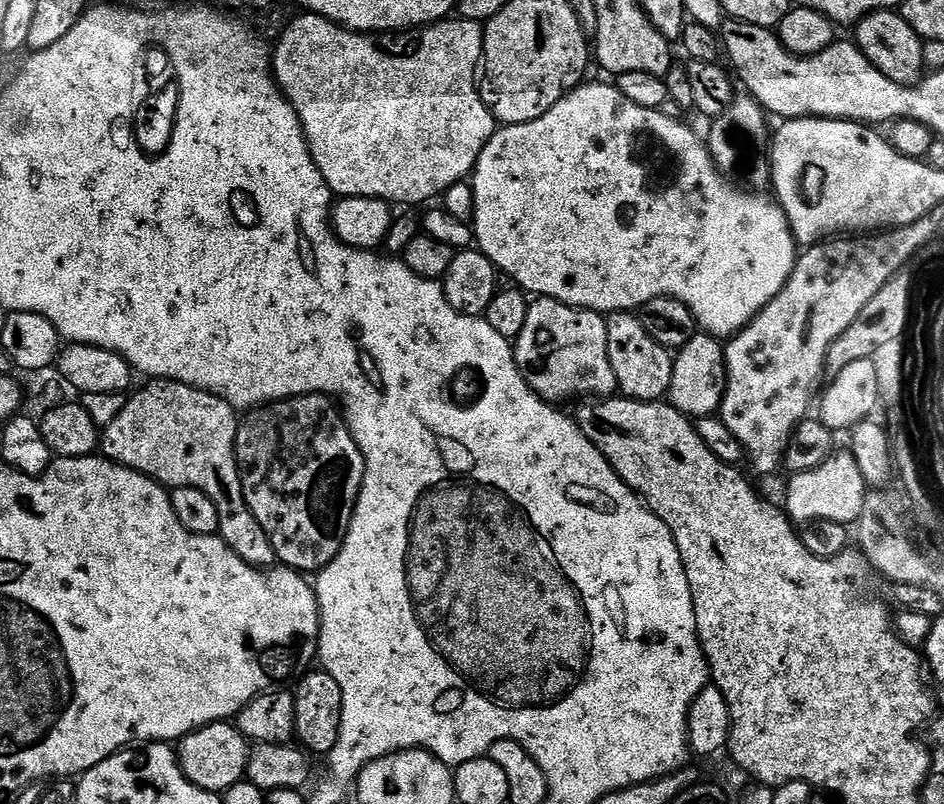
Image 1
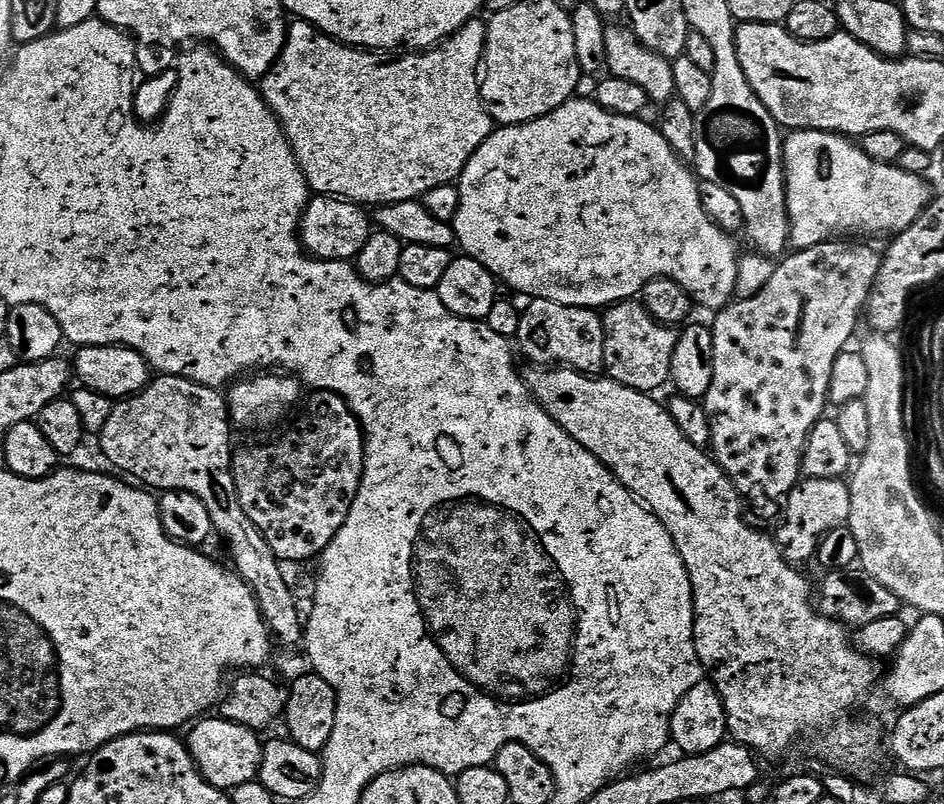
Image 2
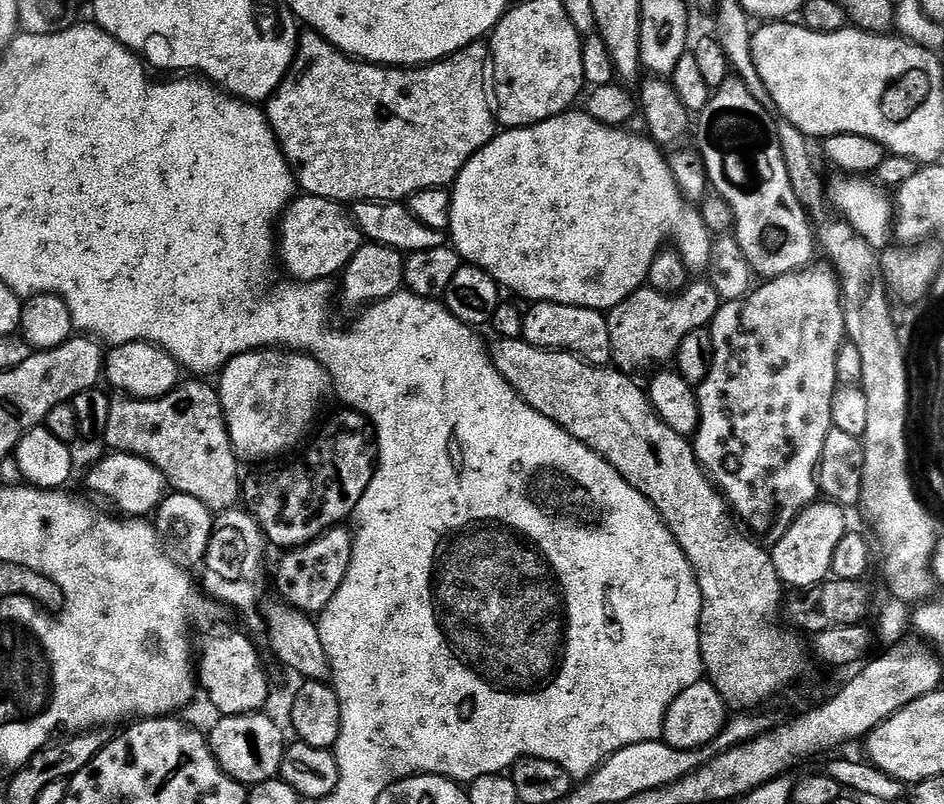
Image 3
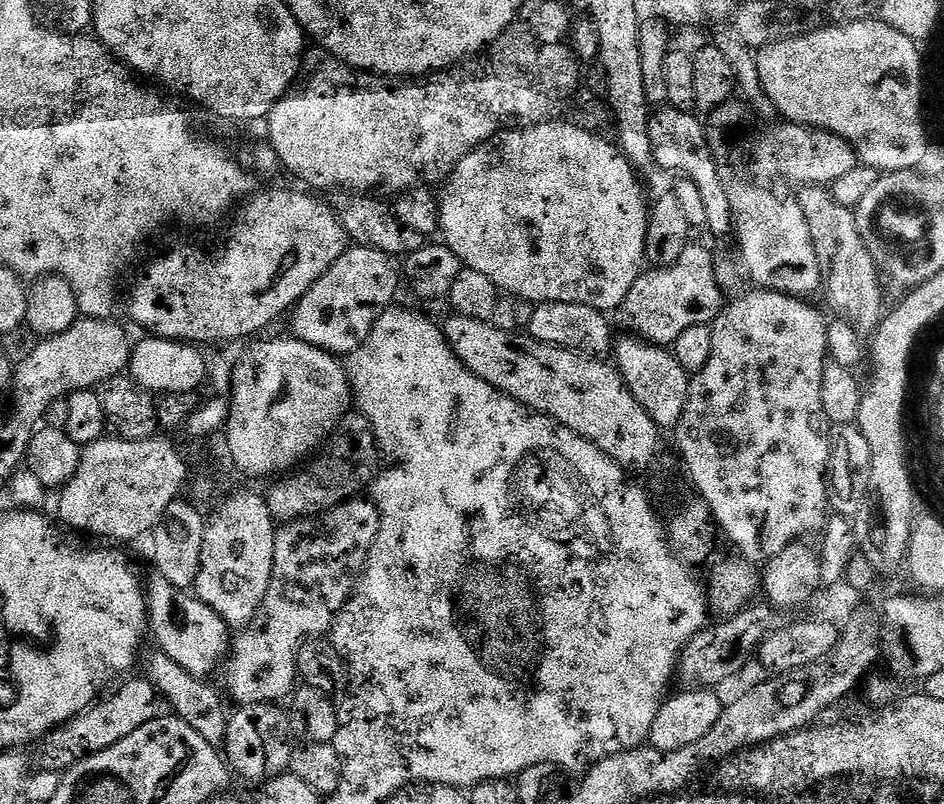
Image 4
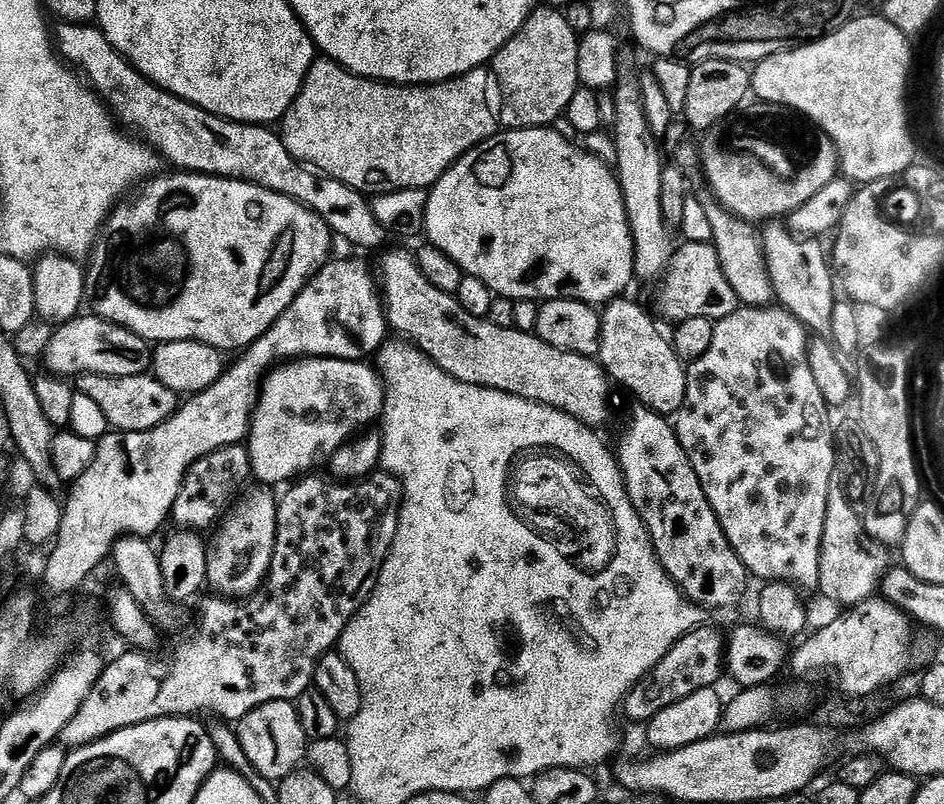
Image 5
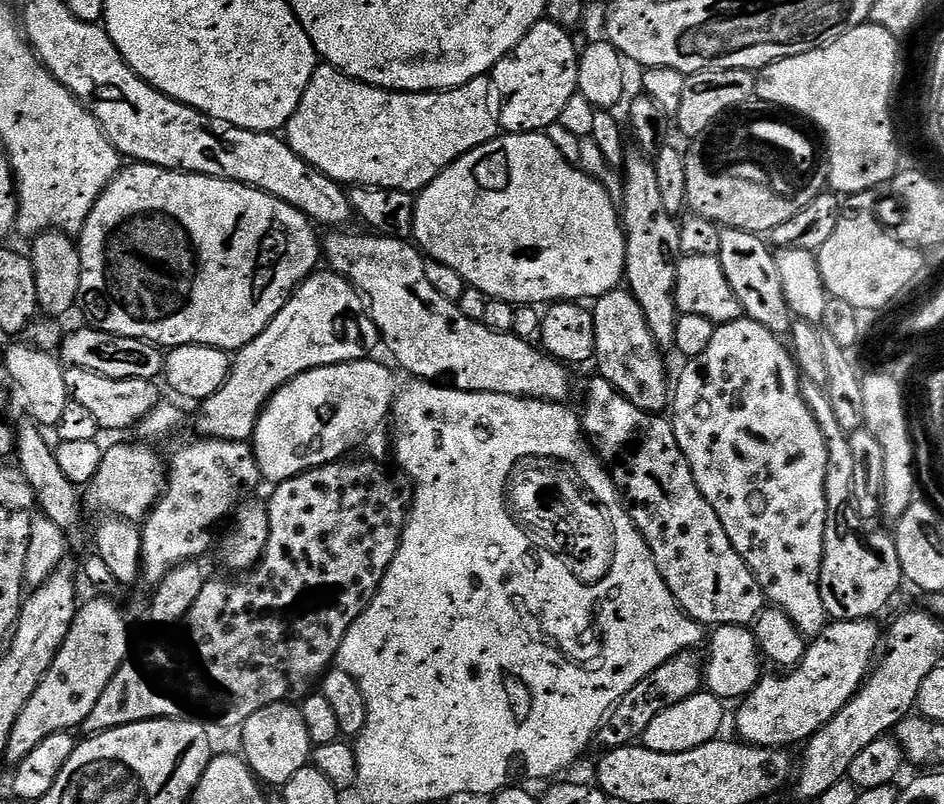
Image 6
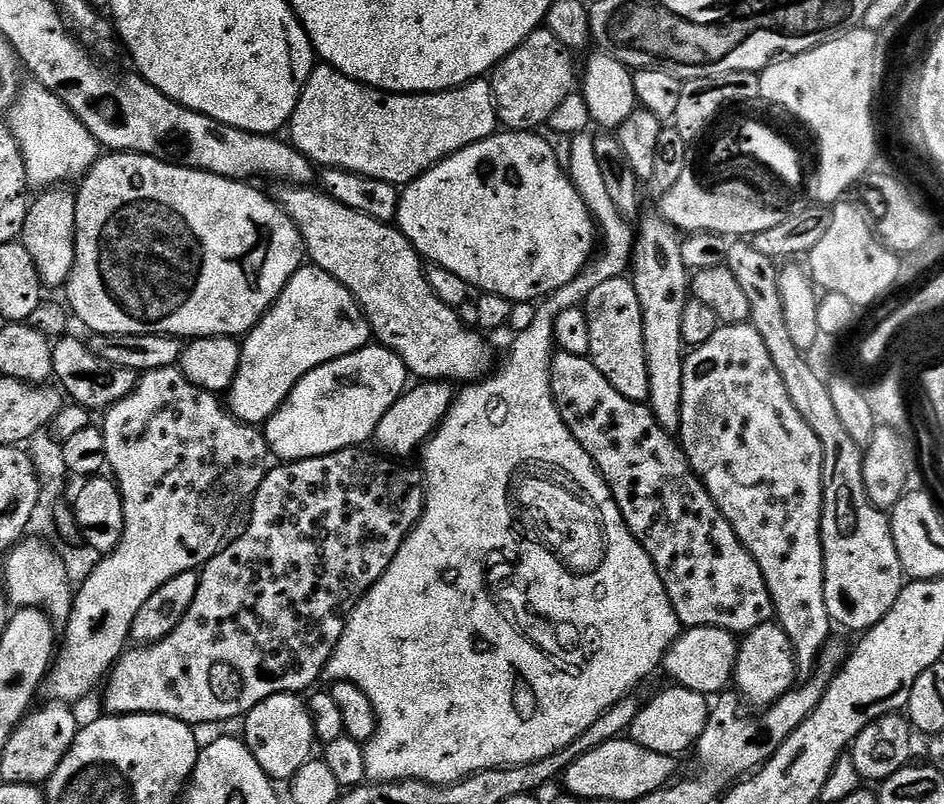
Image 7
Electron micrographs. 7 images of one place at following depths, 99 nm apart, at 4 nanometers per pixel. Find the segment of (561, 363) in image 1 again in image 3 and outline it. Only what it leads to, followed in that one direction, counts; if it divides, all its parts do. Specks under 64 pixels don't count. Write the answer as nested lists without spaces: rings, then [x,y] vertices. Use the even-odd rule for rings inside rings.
[[[536,302],[524,312],[523,339],[535,348],[571,352],[589,364],[607,365],[612,359],[607,319],[595,308]]]

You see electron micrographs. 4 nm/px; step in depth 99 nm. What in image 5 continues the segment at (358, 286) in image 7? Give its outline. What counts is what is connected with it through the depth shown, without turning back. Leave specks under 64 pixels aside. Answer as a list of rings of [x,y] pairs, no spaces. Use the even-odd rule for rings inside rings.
[[[411,251],[409,252],[388,252],[383,253],[384,256],[384,280],[382,276],[382,300],[386,305],[386,319],[393,333],[399,334],[401,337],[407,338],[411,343],[415,344],[420,351],[428,355],[429,358],[442,370],[446,370],[446,374],[450,374],[454,378],[458,378],[462,382],[470,382],[474,386],[482,386],[483,388],[493,388],[499,392],[506,394],[514,394],[518,398],[526,398],[533,400],[536,404],[545,404],[551,408],[557,408],[560,412],[565,412],[574,417],[578,422],[589,426],[597,426],[596,424],[604,424],[608,420],[608,384],[610,385],[610,377],[599,363],[591,356],[579,356],[573,352],[563,352],[554,346],[550,346],[546,342],[542,342],[540,337],[531,331],[519,332],[519,327],[513,326],[503,328],[502,326],[494,326],[491,320],[481,318],[474,314],[466,314],[466,310],[462,310],[462,306],[456,301],[455,295],[451,292],[443,292],[434,286],[430,286],[430,282],[426,282],[426,278],[422,274],[422,270],[418,270],[416,265],[416,257]]]

